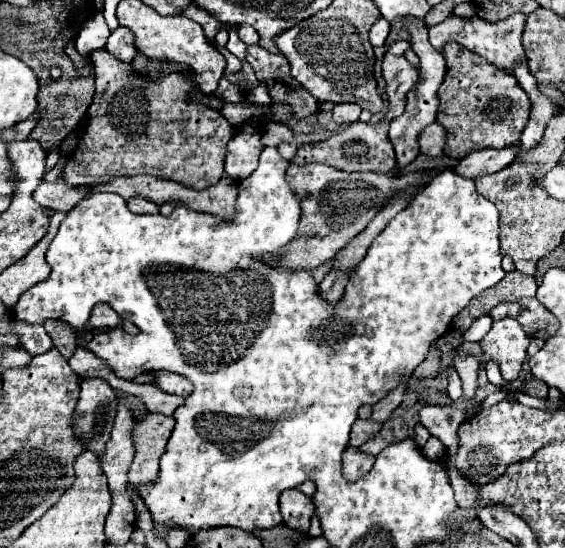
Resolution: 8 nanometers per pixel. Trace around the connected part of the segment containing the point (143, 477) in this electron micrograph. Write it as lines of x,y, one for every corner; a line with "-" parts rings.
149,413
135,425
135,461
129,469
129,483
133,491
141,485
153,483
159,475
159,457
165,453
165,445
173,433
175,419
159,413

